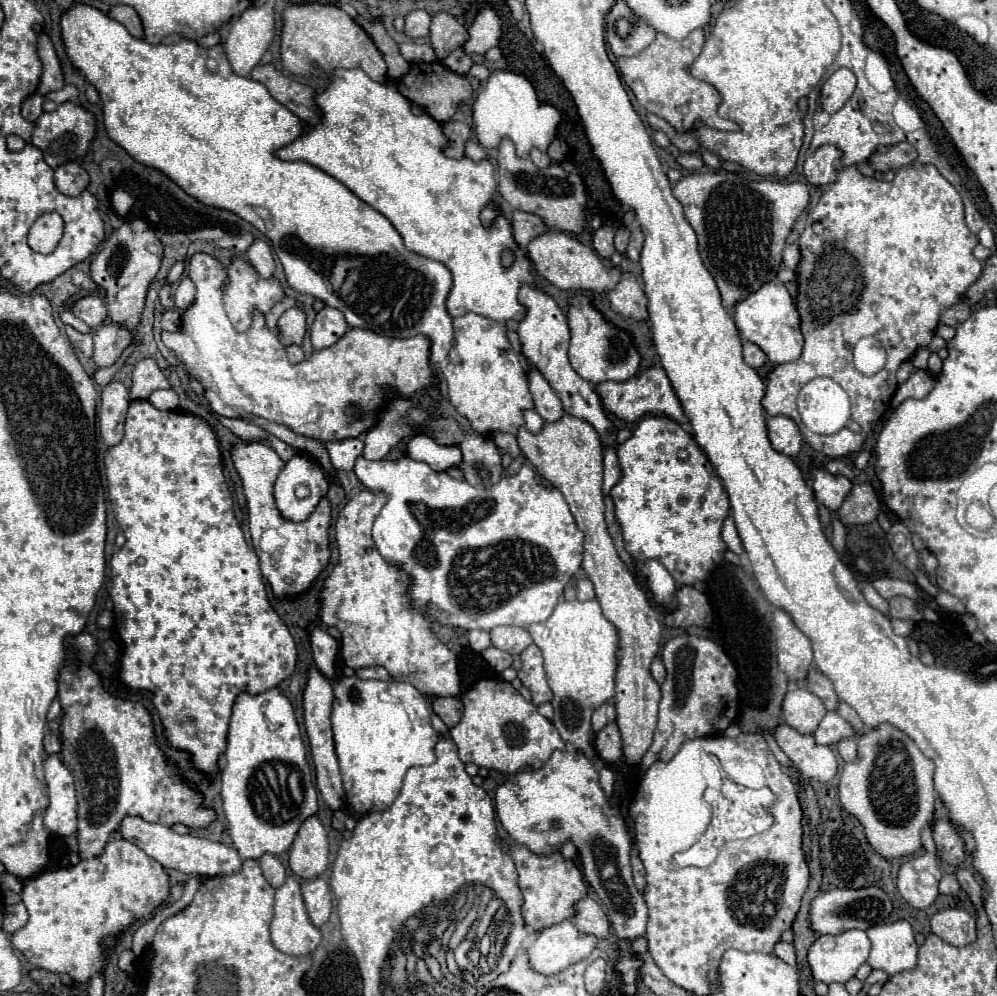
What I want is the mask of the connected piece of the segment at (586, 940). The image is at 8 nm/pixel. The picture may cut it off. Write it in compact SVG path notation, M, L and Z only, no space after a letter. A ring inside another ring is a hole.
M563 921L543 929L527 953L535 971L553 975L585 959L595 945L597 937L581 933L573 921Z

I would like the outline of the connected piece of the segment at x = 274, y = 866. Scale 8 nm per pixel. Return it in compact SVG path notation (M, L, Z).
M263 855L259 859L259 865L261 865L263 875L269 881L269 885L273 885L273 889L277 889L277 887L281 887L285 883L287 871L285 871L285 867L273 855Z

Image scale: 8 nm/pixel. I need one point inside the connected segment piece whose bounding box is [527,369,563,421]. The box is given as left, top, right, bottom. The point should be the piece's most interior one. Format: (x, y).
(547, 404)

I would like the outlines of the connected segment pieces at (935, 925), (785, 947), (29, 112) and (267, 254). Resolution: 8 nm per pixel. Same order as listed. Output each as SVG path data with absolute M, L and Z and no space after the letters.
M945 909L933 915L931 931L945 943L965 947L977 939L975 917L963 909Z
M779 941L777 943L777 947L775 947L775 955L779 957L779 959L783 959L785 963L789 963L789 965L797 965L797 959L795 959L795 947L791 945L791 943L785 943L785 941Z
M33 93L31 97L27 97L27 99L23 101L21 115L23 115L27 121L35 121L35 119L43 113L41 105L43 105L43 97L41 97L39 93Z
M263 239L253 241L253 245L247 249L247 259L261 277L267 279L273 275L275 259L273 259L273 253L271 253L271 247L267 245L267 241L263 241Z

